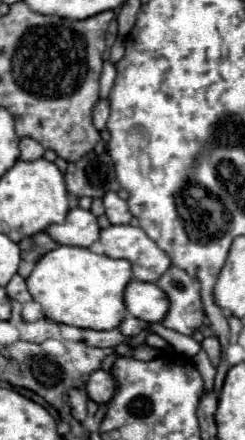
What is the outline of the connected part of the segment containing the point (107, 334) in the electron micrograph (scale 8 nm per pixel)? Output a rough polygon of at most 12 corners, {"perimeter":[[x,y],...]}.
{"perimeter":[[118,329],[84,331],[90,347],[116,347],[130,341]]}

